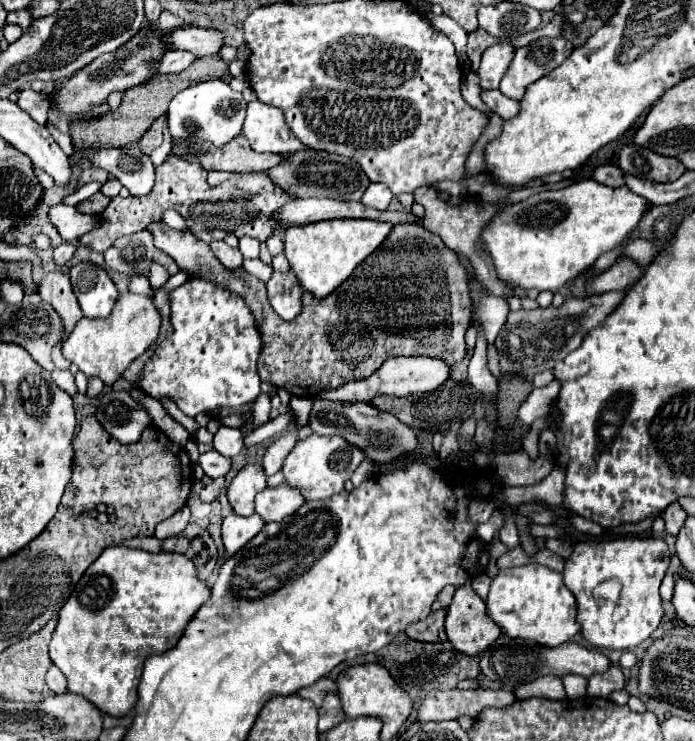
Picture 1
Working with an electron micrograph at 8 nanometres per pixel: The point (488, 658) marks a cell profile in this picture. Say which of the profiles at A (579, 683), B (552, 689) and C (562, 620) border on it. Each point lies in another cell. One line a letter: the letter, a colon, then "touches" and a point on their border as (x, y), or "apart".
A: touches (576, 674)
B: touches (536, 679)
C: touches (535, 641)

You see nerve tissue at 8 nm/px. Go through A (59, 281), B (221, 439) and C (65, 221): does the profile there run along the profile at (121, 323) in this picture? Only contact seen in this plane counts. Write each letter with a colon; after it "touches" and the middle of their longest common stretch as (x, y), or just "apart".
A: touches (75, 325)
B: apart
C: apart

